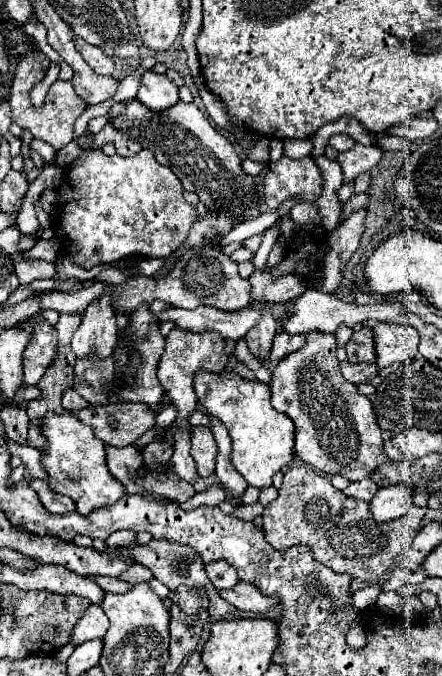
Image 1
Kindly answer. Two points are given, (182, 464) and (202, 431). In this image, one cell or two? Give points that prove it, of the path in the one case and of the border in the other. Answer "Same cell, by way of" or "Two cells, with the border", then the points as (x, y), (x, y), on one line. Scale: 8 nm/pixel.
Two cells, with the border (190, 431), (190, 453), (193, 457), (193, 460), (195, 461), (196, 471), (198, 475)

